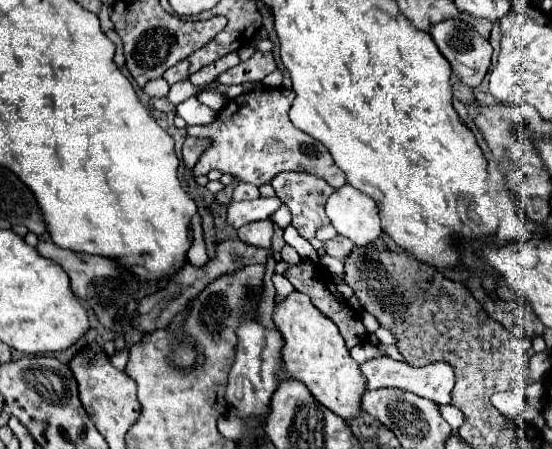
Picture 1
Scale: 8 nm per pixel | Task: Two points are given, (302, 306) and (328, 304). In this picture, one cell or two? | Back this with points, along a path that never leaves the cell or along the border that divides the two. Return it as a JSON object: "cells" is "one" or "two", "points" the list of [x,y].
{"cells":"two","points":[[295,291],[309,296],[311,302],[322,312],[322,315],[327,316],[329,320],[332,320],[337,325],[341,336],[345,340]]}

